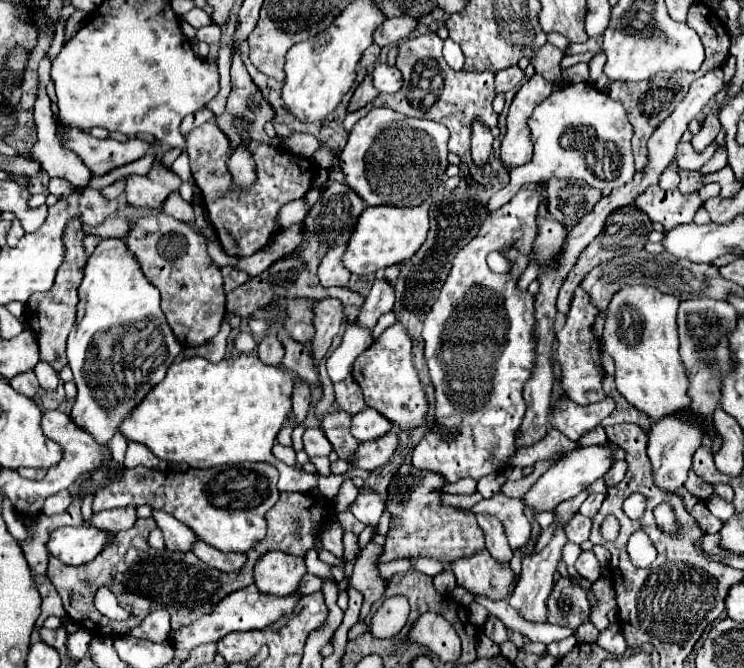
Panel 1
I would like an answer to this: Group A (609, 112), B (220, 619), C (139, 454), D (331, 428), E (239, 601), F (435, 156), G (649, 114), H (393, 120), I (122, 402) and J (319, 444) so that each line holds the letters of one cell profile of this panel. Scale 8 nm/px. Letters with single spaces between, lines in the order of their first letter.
A
B E
C
D
F H
G
I
J

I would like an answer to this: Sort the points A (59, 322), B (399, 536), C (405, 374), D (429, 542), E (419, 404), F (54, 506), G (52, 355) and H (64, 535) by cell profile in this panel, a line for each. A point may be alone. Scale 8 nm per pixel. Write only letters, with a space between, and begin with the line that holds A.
A G
B D
C E
F
H

